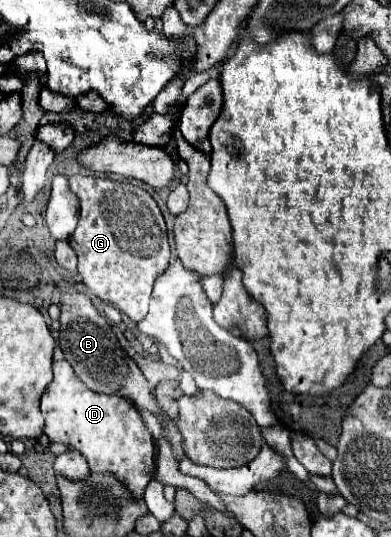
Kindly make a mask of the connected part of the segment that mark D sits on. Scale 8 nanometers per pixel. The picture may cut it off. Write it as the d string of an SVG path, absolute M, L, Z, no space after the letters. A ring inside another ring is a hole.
M54 360L52 368L54 380L40 400L40 410L46 420L44 434L50 442L66 442L70 450L82 452L92 472L114 472L130 488L134 498L142 498L156 468L156 448L136 406L126 398L98 394L86 388L68 360Z

